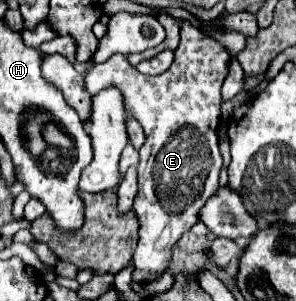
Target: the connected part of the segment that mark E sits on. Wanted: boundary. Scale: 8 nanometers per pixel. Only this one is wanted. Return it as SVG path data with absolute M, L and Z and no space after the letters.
M180 22L180 46L176 48L172 66L158 76L146 76L140 74L124 54L114 54L106 62L96 64L92 72L86 76L86 88L90 94L100 92L102 88L116 86L124 94L124 108L128 114L132 114L144 128L146 142L140 148L140 164L138 164L138 196L134 200L132 212L138 218L140 224L140 238L138 246L132 256L132 282L136 284L148 284L154 282L170 264L172 248L182 238L184 232L188 232L198 222L198 210L206 204L206 200L214 194L218 188L218 174L222 168L222 156L218 148L218 116L220 116L220 88L224 78L228 76L228 62L230 56L226 48L214 40L212 36L200 32L190 22Z

